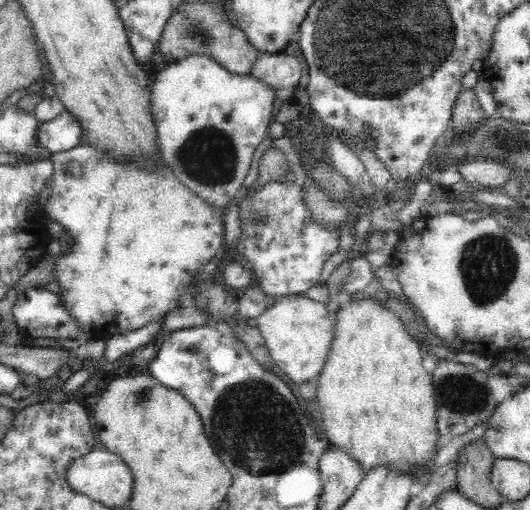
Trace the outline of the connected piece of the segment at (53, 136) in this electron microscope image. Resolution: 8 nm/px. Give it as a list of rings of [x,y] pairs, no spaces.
[[[65,109],[54,119],[41,122],[37,129],[36,140],[40,141],[40,148],[50,154],[69,151],[84,141],[82,123]]]

